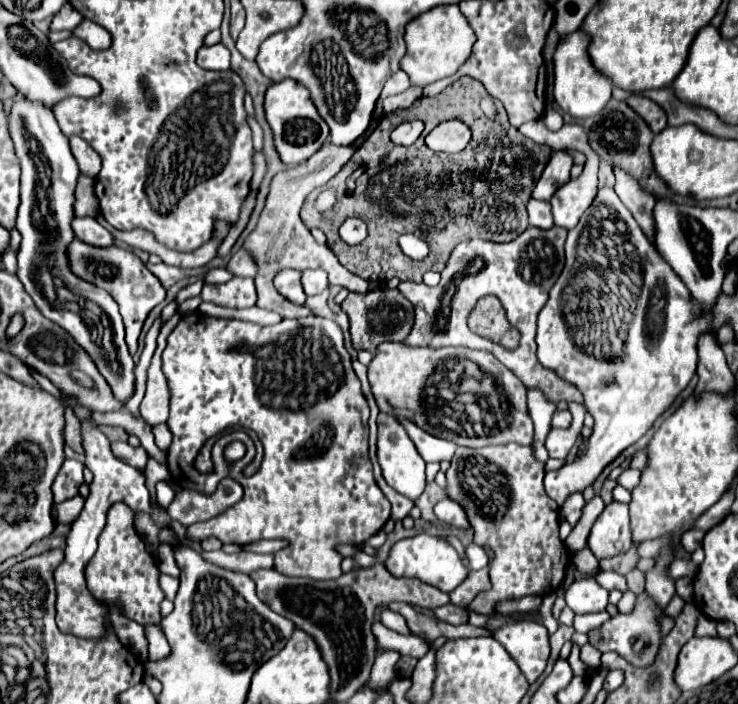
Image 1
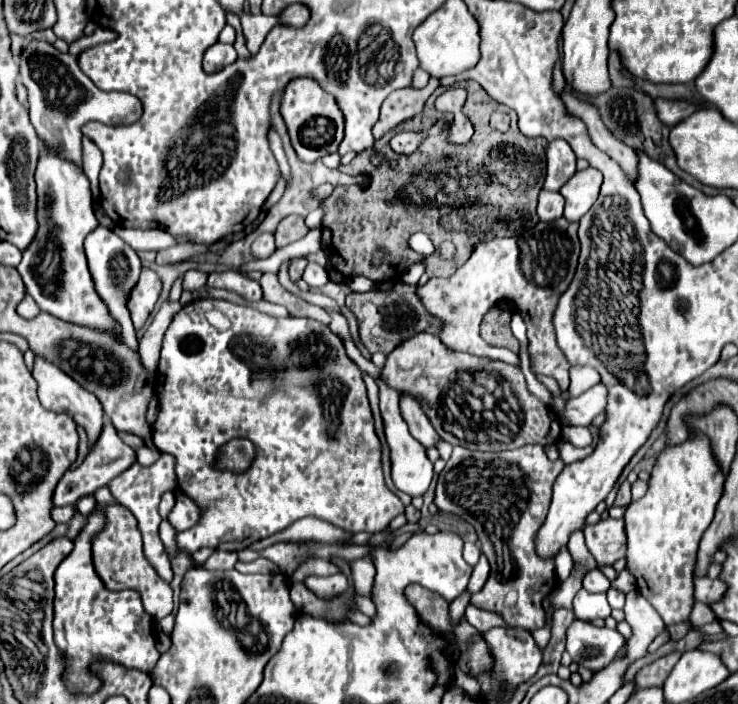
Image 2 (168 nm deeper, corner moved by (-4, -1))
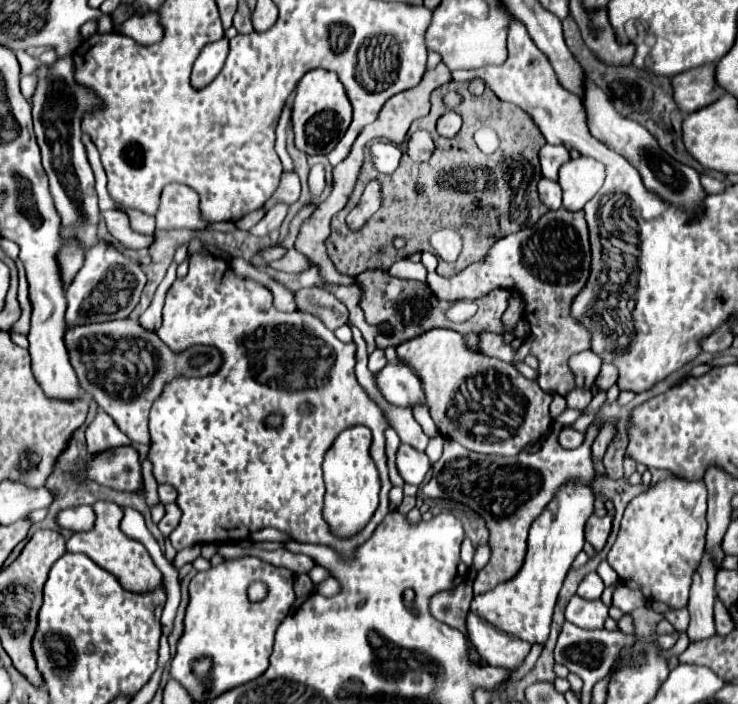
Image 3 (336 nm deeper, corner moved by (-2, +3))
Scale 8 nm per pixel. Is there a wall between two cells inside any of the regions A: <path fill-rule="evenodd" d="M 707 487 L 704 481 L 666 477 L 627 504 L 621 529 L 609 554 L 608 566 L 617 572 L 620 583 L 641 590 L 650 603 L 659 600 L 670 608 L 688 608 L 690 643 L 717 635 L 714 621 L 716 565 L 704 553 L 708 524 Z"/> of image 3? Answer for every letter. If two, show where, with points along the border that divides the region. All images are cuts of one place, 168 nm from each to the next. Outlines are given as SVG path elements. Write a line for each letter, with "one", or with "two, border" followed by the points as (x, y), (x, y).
A: two, border (704, 553), (691, 578), (687, 606)

